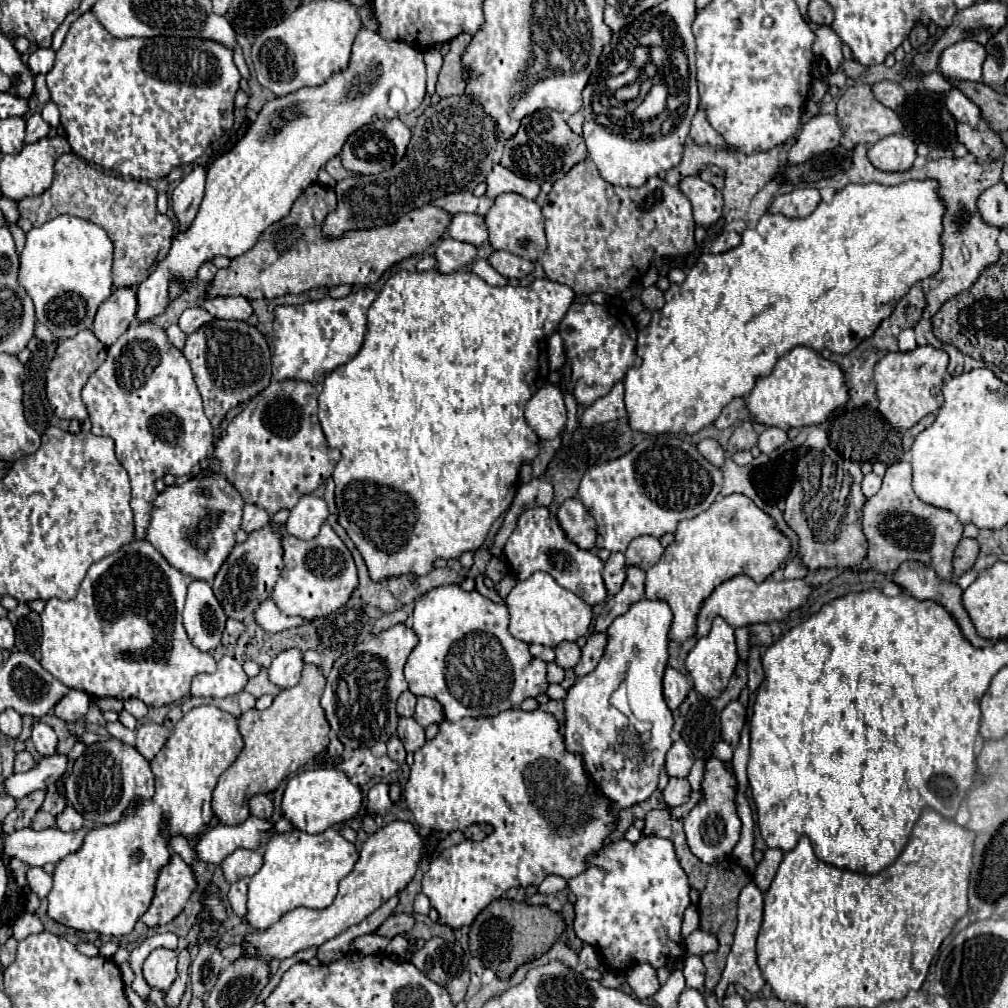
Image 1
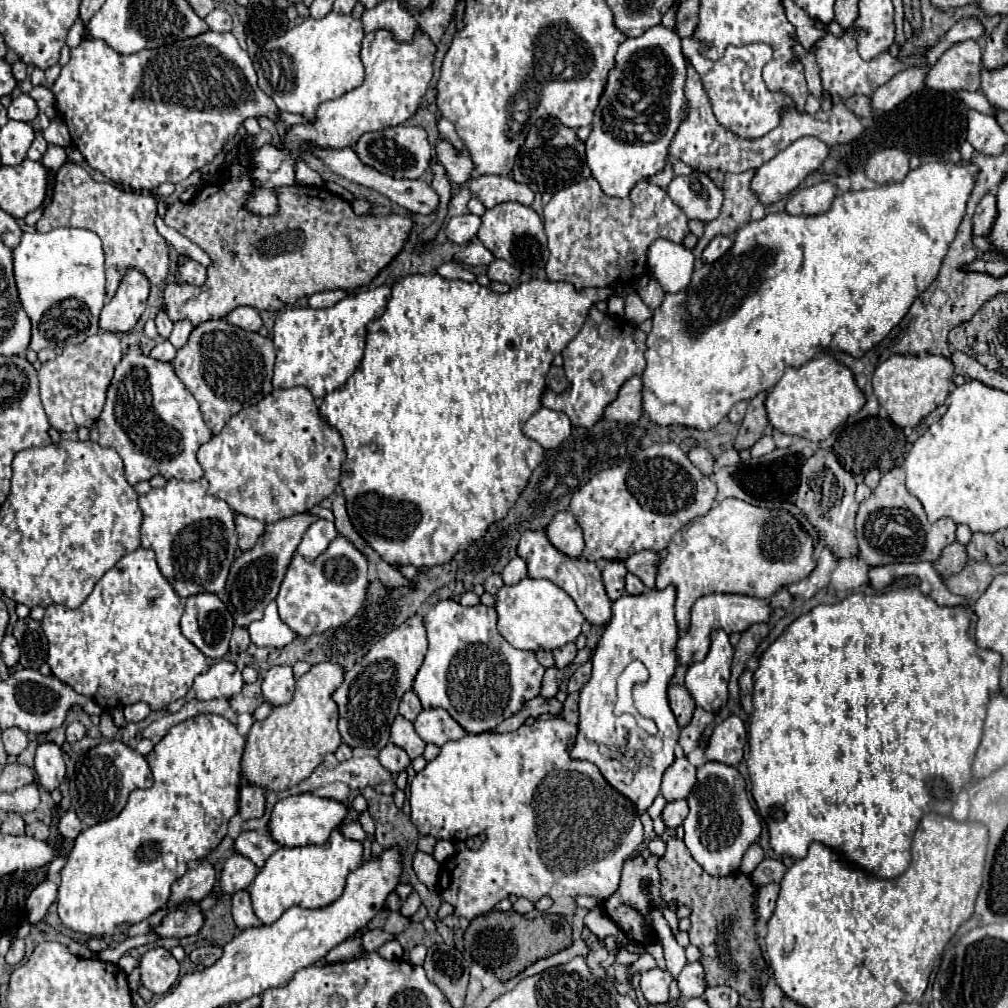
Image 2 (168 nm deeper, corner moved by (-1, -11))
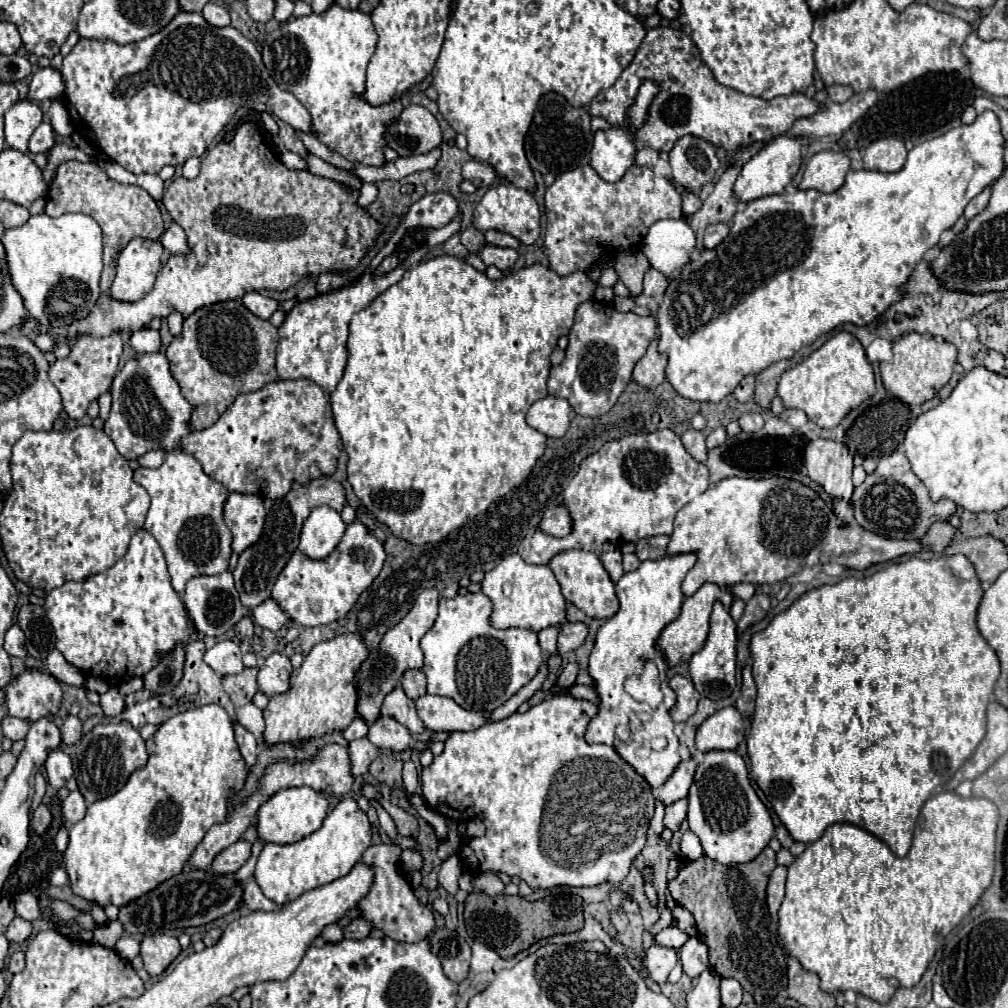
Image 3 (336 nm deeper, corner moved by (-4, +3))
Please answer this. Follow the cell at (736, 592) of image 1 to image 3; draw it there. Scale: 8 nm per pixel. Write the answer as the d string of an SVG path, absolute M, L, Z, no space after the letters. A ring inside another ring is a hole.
M706 582L706 584L700 586L700 590L694 596L684 600L680 616L672 624L668 624L664 628L664 632L660 634L660 640L658 640L658 648L666 654L670 666L676 666L676 664L680 664L684 660L690 660L692 654L700 652L700 648L704 646L704 642L708 638L708 618L710 618L714 600L720 600L724 604L724 608L730 608L732 602L734 602L734 594L730 594L726 590L726 586L718 586L718 584Z

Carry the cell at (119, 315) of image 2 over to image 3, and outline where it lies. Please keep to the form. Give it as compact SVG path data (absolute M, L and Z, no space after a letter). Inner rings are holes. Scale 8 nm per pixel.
M136 238L118 256L116 278L110 298L120 302L138 302L154 286L164 248L160 242Z

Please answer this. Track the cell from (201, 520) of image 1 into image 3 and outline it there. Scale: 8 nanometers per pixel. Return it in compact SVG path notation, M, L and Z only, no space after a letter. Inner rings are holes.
M182 450L168 452L156 470L136 470L134 480L150 494L152 504L146 514L144 530L150 532L162 548L174 590L182 594L190 578L222 574L232 554L232 532L224 522L224 504L230 492L210 480L202 464Z

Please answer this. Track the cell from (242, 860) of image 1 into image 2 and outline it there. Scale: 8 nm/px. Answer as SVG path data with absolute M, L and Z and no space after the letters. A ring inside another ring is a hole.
M233 854L223 866L219 886L225 894L235 894L239 890L245 890L255 876L257 876L255 864L241 854Z

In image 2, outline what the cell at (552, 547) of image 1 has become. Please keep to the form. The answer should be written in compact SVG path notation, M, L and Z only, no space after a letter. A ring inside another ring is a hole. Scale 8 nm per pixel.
M529 530L523 534L519 542L519 556L527 560L531 578L547 578L559 588L563 588L573 598L579 612L585 616L589 624L607 624L611 620L611 600L605 594L601 570L595 566L595 562L587 562L583 558L569 558L561 554L555 546L551 546L543 530Z

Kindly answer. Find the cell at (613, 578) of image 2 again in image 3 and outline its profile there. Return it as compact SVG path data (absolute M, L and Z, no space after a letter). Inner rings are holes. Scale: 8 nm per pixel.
M618 548L612 550L612 552L604 552L600 556L600 560L602 560L604 568L608 570L612 582L618 582L622 578L622 574L624 574L624 570L622 570L622 552Z

